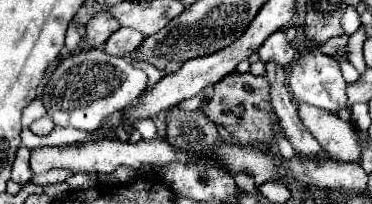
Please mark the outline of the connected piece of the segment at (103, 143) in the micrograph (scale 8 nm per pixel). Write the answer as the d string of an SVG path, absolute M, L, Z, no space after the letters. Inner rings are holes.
M154 136L152 140L140 140L138 144L120 142L118 138L98 138L98 140L88 140L88 142L82 142L82 144L74 144L74 146L46 146L46 148L40 148L40 150L32 150L30 168L32 168L32 172L46 172L50 168L70 168L74 172L112 174L122 164L137 170L143 163L162 166L162 164L172 162L172 160L186 162L188 156L184 152L178 152L176 148L172 148L168 144L168 140L162 140L160 136ZM76 168L102 168L102 170L76 170Z

